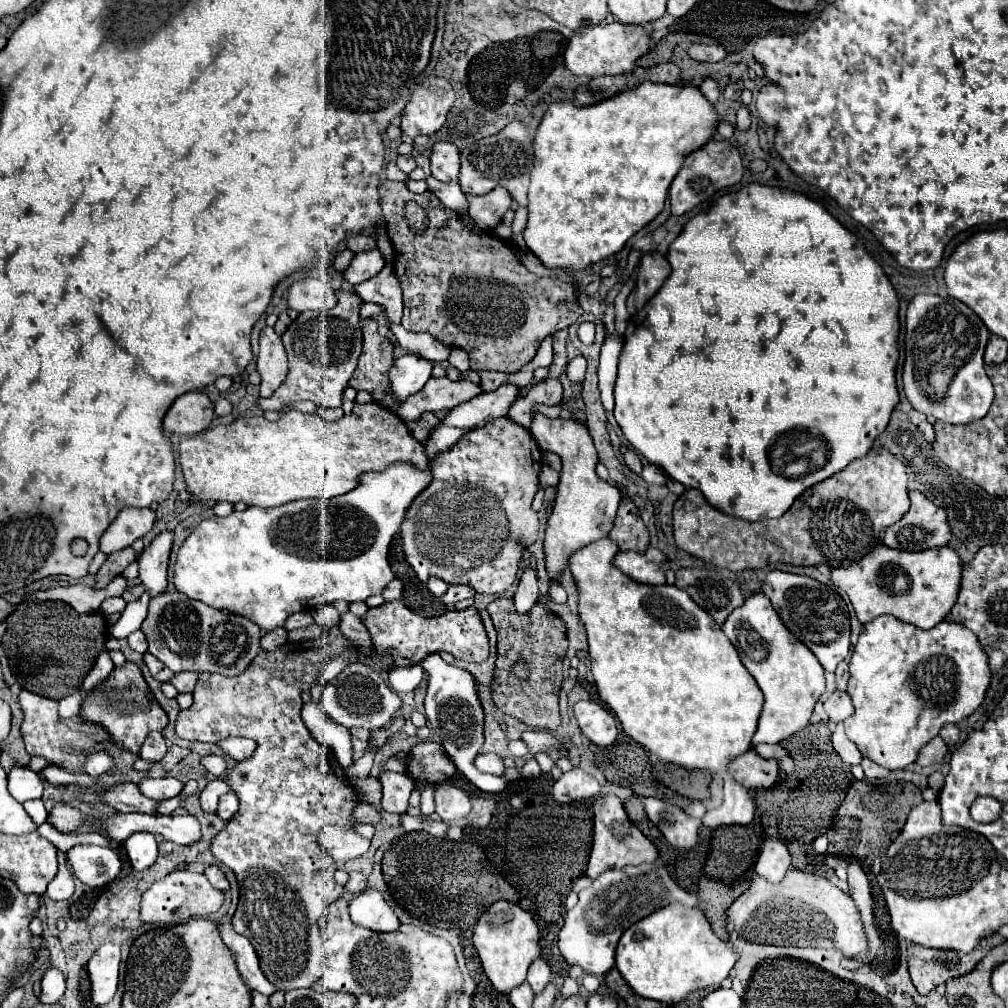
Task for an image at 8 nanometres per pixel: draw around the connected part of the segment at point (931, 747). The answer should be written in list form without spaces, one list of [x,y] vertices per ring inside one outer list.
[[[937,736],[937,738],[933,738],[929,744],[925,744],[925,748],[921,748],[919,758],[917,758],[917,764],[919,764],[919,766],[933,766],[933,764],[939,764],[939,762],[945,760],[947,752],[949,752],[949,750],[947,750],[945,742]]]

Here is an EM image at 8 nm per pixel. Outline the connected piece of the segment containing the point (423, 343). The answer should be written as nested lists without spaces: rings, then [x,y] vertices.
[[[391,326],[399,346],[403,346],[407,352],[419,354],[427,360],[435,360],[435,362],[445,362],[449,358],[449,348],[439,344],[437,340],[433,340],[433,336],[429,334],[415,334],[405,330],[403,326]]]

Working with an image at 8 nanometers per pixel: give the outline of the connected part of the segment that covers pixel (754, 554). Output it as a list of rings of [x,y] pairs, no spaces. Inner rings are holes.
[[[879,446],[871,448],[867,456],[855,460],[837,476],[809,488],[777,520],[745,522],[713,508],[699,490],[685,490],[673,508],[675,542],[703,562],[733,572],[765,568],[773,562],[847,568],[867,556],[879,544],[885,528],[909,510],[907,492],[905,466],[889,450]]]

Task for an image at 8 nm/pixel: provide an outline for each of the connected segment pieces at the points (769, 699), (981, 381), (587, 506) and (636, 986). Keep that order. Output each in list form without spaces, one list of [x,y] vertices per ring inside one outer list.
[[[763,592],[747,598],[747,602],[737,608],[737,612],[731,612],[729,620],[725,620],[723,632],[733,642],[743,666],[751,672],[765,694],[765,704],[759,716],[757,732],[753,736],[753,744],[783,742],[795,732],[803,730],[809,724],[815,702],[825,690],[823,668],[809,652],[809,648],[781,624],[781,618],[773,612],[769,598],[765,598]]]
[[[917,294],[909,302],[905,322],[903,390],[913,408],[949,424],[969,424],[983,418],[993,402],[993,384],[983,368],[983,352],[989,340],[989,330],[977,318],[977,314],[961,300],[955,300],[951,296],[943,298],[937,294]]]
[[[537,414],[531,426],[531,434],[537,440],[541,450],[551,450],[559,454],[563,460],[561,482],[557,486],[557,498],[553,504],[553,512],[547,518],[543,550],[545,550],[545,562],[547,562],[547,572],[550,578],[549,598],[555,604],[565,604],[567,594],[561,584],[557,584],[557,577],[569,564],[571,554],[575,554],[577,550],[581,550],[583,546],[599,538],[605,538],[611,532],[613,520],[619,508],[621,492],[617,492],[613,484],[603,482],[595,474],[597,450],[593,446],[593,438],[585,424],[577,420],[565,420],[565,418],[551,420],[543,414]]]
[[[673,902],[629,926],[617,944],[615,956],[617,970],[635,994],[667,1004],[677,1004],[699,988],[719,986],[735,962],[737,954],[715,936],[705,914],[681,902]]]

